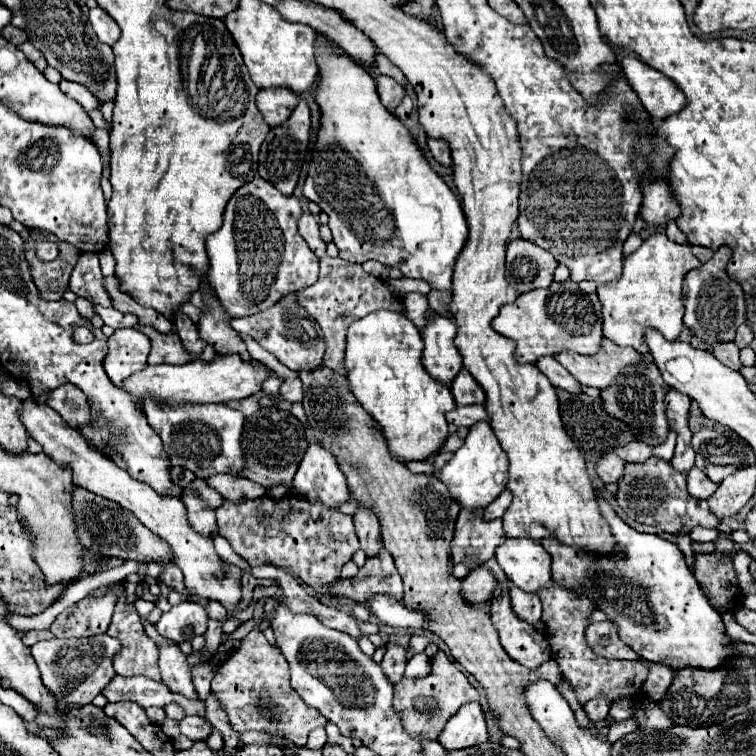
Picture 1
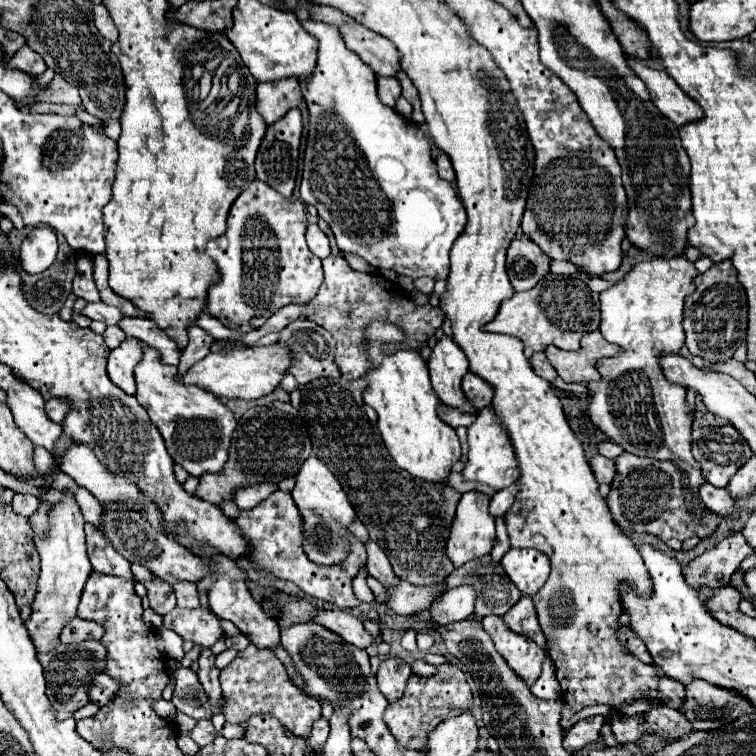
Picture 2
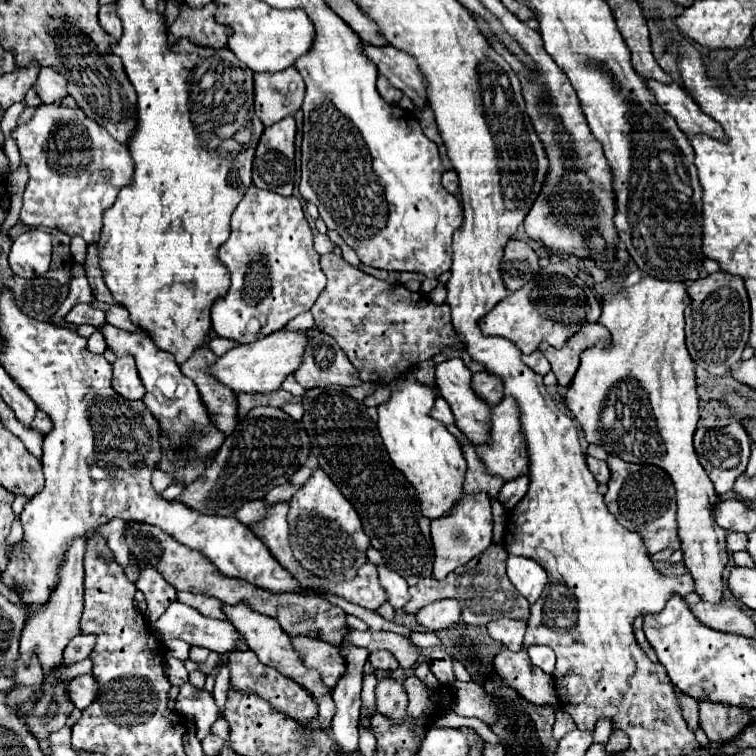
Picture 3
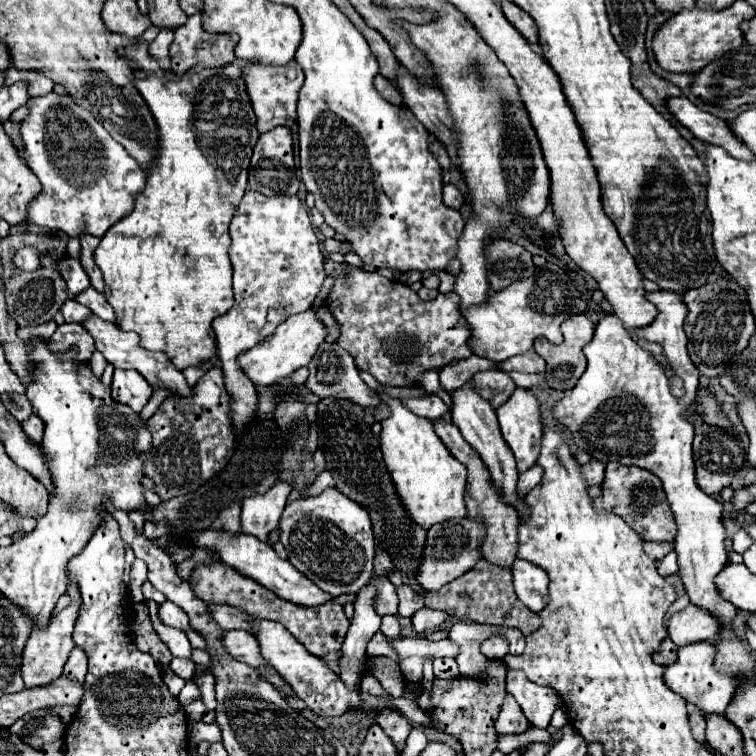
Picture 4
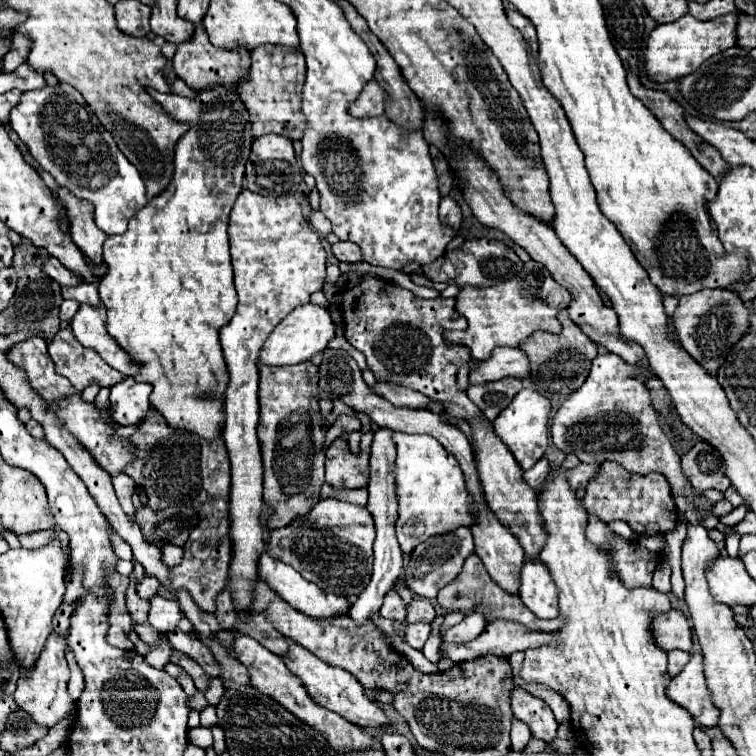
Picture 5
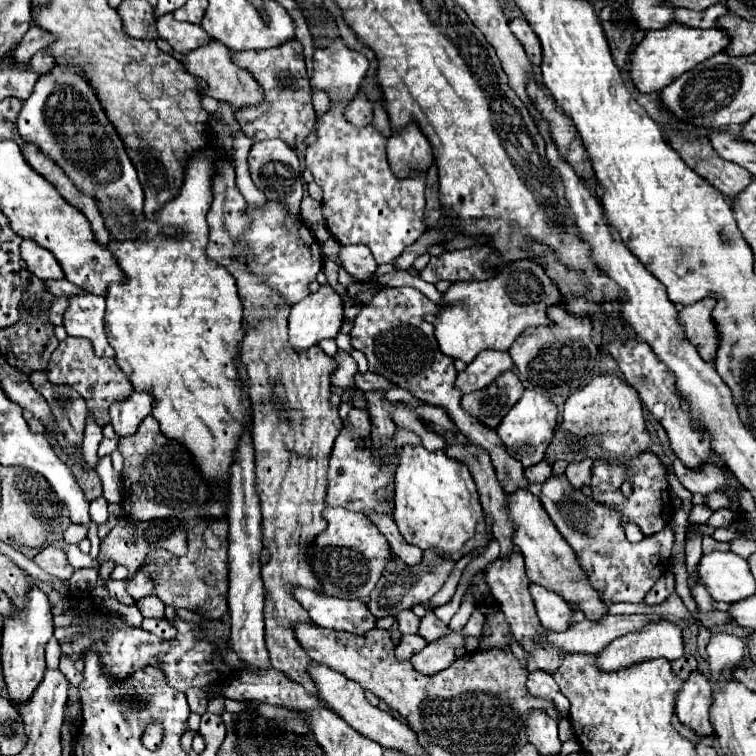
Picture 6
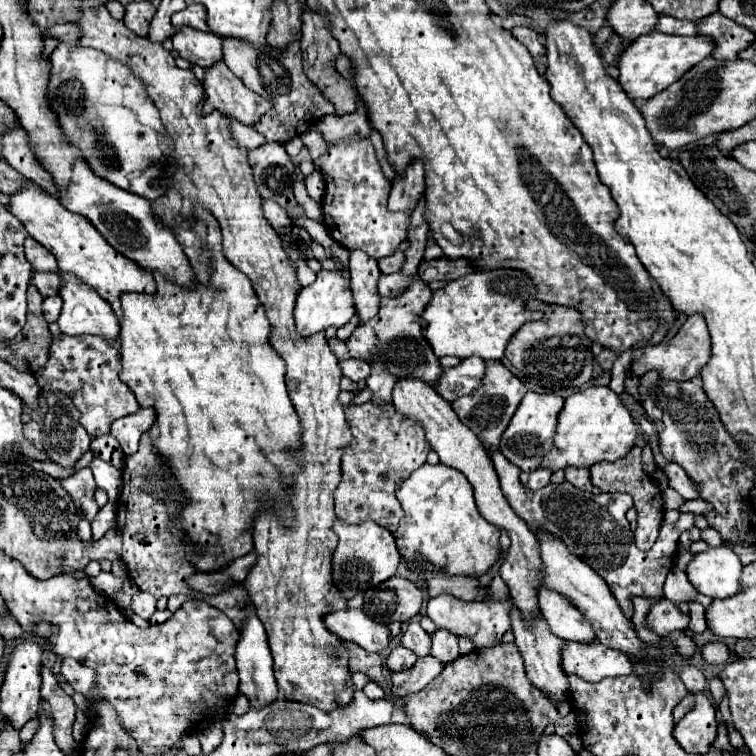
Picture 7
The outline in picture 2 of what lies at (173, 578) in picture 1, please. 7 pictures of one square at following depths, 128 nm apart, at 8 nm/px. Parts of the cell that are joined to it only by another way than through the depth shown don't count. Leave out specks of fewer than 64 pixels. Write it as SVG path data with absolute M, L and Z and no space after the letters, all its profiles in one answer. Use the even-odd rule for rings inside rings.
M176 582L174 584L174 594L178 598L178 606L180 608L198 608L198 590L194 582Z

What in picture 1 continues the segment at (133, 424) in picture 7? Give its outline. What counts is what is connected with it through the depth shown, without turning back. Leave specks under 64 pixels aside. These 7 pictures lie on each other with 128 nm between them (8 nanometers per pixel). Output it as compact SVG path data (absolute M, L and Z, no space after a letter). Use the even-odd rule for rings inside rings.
M120 328L108 336L108 352L104 358L104 370L108 378L120 386L122 380L140 372L148 362L150 340L138 328Z

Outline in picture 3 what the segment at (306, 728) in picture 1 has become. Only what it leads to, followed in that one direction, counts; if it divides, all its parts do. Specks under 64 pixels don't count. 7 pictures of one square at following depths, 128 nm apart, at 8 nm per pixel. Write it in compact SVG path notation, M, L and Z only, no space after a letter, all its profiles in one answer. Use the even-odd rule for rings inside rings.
M248 650L248 652L232 652L230 658L228 658L228 670L230 670L230 686L234 690L238 690L242 694L258 694L272 708L276 708L278 712L284 712L292 720L306 724L306 722L310 722L312 718L318 716L316 700L300 684L296 684L292 678L284 676L276 668L270 668L268 664L262 664L252 650Z

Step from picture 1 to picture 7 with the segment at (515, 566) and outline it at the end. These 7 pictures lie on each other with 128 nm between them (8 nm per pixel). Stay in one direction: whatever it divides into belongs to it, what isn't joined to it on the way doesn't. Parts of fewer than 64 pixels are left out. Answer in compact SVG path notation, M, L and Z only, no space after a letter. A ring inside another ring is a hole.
M540 588L538 602L542 616L548 620L556 636L562 636L564 640L572 642L592 642L596 638L592 626L584 620L582 612L572 606L564 596L548 588Z

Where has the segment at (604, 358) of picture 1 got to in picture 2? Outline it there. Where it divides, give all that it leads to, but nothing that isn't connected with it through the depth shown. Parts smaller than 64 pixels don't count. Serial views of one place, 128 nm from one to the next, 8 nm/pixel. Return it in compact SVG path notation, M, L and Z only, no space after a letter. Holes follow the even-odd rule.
M596 330L582 338L582 348L578 352L564 352L556 346L548 346L546 358L550 360L550 364L556 368L558 376L564 382L590 384L590 382L600 380L600 372L596 364L602 358L610 358L620 352L622 352L620 346L606 342L602 334Z

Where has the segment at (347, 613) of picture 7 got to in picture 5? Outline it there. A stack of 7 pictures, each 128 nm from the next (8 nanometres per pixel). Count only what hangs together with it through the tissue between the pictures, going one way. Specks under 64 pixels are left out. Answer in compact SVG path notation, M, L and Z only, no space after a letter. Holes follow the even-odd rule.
M266 550L262 552L262 556L258 556L258 578L264 580L282 600L286 600L292 608L312 616L312 618L326 618L326 616L334 616L334 614L346 614L350 604L346 602L344 596L336 596L336 594L328 594L324 590L320 590L316 584L304 580L300 576L300 572L296 572L292 566L284 564L282 560L272 558Z

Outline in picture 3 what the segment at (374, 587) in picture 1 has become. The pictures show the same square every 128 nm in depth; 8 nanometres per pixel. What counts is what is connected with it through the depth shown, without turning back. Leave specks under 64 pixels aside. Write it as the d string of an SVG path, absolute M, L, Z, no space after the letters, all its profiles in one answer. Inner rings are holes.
M492 544L486 552L476 556L472 562L456 568L456 572L450 572L448 578L436 580L426 578L414 586L410 586L410 600L404 606L406 614L416 614L420 608L444 600L444 598L456 598L462 604L462 618L466 624L486 626L496 616L508 616L508 618L528 618L528 600L516 592L512 582L506 576L506 558L508 552L502 544Z

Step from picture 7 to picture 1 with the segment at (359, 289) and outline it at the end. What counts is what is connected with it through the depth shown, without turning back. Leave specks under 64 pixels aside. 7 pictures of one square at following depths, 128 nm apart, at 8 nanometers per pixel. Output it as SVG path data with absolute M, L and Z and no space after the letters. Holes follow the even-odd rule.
M304 212L298 220L298 232L300 236L308 242L308 246L312 248L312 252L320 258L326 254L326 244L322 242L320 234L318 234L318 222L314 220L314 216L310 212Z

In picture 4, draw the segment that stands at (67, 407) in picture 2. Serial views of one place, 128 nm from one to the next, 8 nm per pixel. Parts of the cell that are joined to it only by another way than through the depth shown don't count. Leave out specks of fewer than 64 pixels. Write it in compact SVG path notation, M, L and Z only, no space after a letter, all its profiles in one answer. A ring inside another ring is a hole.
M32 414L26 422L22 422L22 428L24 428L24 432L26 432L34 442L40 442L40 440L42 440L42 434L44 434L44 422L42 422L36 414Z

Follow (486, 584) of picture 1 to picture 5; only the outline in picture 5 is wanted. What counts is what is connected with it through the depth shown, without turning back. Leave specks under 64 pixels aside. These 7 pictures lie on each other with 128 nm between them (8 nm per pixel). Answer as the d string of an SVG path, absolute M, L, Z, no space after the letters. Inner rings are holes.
M414 622L414 624L408 624L406 628L406 642L416 648L416 650L422 650L424 642L428 640L430 636L430 622Z

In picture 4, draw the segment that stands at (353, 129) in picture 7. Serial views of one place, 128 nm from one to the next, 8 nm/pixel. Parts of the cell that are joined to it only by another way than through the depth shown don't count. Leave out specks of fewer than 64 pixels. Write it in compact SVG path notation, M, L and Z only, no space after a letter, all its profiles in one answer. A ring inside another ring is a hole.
M376 76L374 78L374 88L380 92L380 96L382 98L386 98L390 104L402 104L402 94L400 94L400 90L390 82L390 80L386 80L384 76Z

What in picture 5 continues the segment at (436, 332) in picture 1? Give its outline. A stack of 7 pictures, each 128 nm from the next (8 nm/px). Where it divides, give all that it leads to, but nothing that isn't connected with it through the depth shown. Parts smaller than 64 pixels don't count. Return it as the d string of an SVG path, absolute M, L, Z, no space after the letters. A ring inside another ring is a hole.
M478 416L468 424L472 428L476 466L478 466L480 482L484 486L486 502L488 502L490 510L502 520L502 524L506 524L512 530L512 534L518 536L520 544L526 552L526 558L536 560L536 554L544 546L544 536L546 536L546 530L542 526L542 516L540 516L538 504L536 504L536 490L532 490L532 488L528 488L528 484L524 484L522 468L516 464L516 458L506 448L506 444L500 438L496 438L496 432L494 432L490 420L486 420L484 416Z

